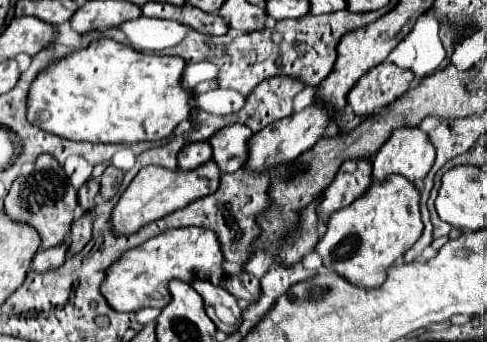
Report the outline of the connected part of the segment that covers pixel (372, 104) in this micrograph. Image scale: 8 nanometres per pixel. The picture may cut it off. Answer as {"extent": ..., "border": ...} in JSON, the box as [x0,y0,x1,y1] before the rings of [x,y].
{"extent":[346,63,412,117],"border":[[[380,63],[356,81],[346,95],[346,101],[356,115],[368,117],[404,95],[412,79],[412,71],[400,69],[394,63]]]}

